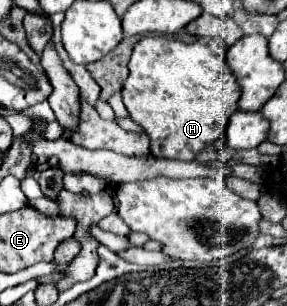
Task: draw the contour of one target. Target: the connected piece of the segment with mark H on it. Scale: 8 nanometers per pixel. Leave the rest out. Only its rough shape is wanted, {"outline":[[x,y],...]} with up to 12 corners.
{"outline":[[214,38],[136,42],[122,102],[152,156],[226,138],[240,86]]}

